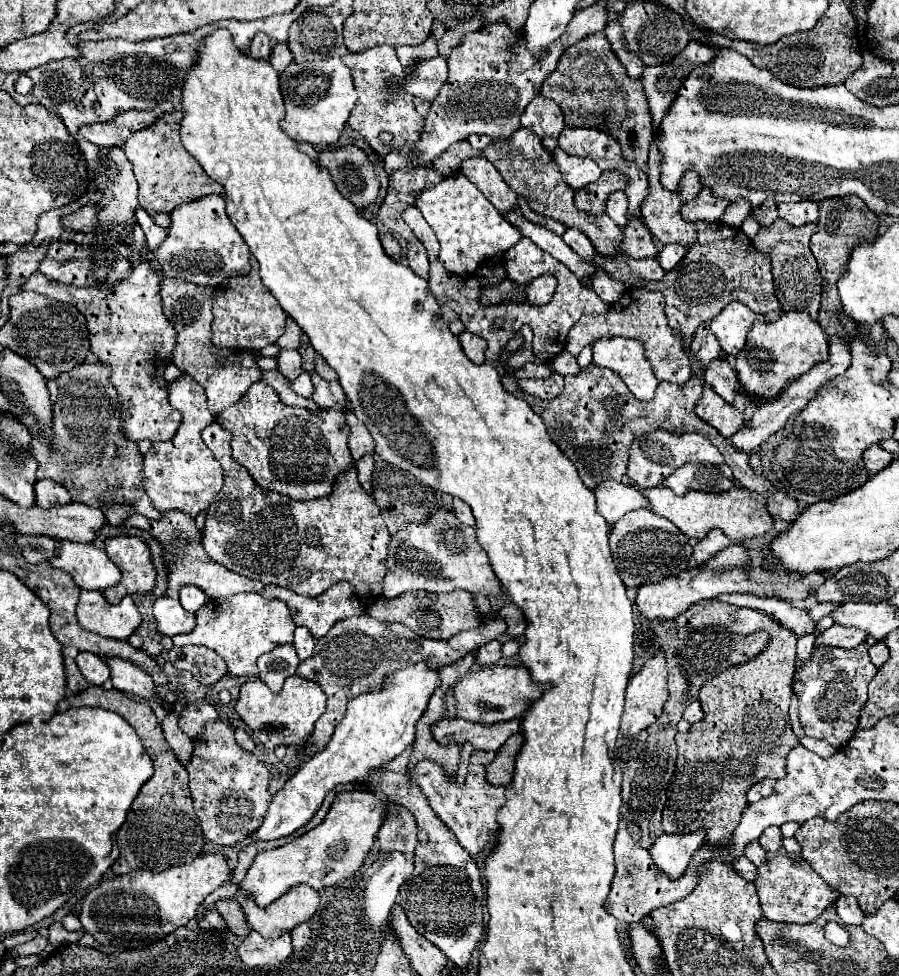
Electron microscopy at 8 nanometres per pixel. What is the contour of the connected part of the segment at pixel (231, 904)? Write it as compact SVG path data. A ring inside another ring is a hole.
M227 898L227 900L221 900L215 904L215 908L219 910L219 914L223 916L223 920L229 924L231 932L239 938L245 938L249 934L249 926L245 922L245 916L243 916L243 910L239 906L239 902L235 898Z

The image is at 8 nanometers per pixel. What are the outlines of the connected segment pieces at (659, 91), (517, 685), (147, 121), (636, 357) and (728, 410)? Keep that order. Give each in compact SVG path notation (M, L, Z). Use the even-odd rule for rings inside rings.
M695 40L687 44L687 48L675 56L671 62L661 64L661 66L649 66L643 70L643 76L639 78L649 102L649 112L653 118L653 128L655 128L655 138L661 130L661 120L667 114L667 110L673 106L673 100L677 98L679 88L683 86L685 78L689 72L703 64L709 62L715 56L715 48L703 46Z
M495 664L489 668L481 668L477 672L469 672L453 688L457 718L469 720L469 722L479 722L479 724L507 722L507 720L523 716L523 712L529 708L529 702L539 698L539 694L543 694L543 690L545 690L545 686L535 684L529 678L529 670L525 666L497 666ZM477 702L485 702L485 710L479 710Z
M153 110L117 112L115 118L111 118L109 122L95 122L81 126L79 134L97 146L123 146L135 130L151 126L155 118L157 116Z
M603 338L593 342L593 364L617 372L637 400L653 400L659 382L643 356L639 340Z
M705 386L703 396L695 406L695 412L707 424L717 428L717 432L725 438L731 438L737 430L745 426L745 416L735 406L727 404L719 394L715 394L711 386Z

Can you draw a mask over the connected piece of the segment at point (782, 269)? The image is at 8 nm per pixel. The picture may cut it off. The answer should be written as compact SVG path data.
M777 218L769 228L763 228L755 238L753 246L761 252L771 250L771 266L775 278L775 292L785 312L801 310L807 312L811 318L817 318L819 304L821 304L821 272L815 262L815 256L809 250L809 240L817 232L817 224L805 226L791 226L783 218Z

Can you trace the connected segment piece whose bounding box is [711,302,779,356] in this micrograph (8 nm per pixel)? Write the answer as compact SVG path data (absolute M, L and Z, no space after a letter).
M731 302L727 308L723 308L723 312L719 316L715 316L711 320L711 332L717 336L723 352L729 356L735 356L745 346L747 332L755 320L763 322L763 320L773 320L777 316L779 316L779 312L771 314L771 316L755 314L747 306L743 306L739 302Z

